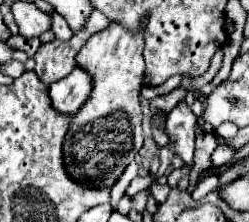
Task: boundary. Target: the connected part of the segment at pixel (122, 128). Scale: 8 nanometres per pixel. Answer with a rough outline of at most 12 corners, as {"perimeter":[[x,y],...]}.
{"perimeter":[[117,22],[75,56],[91,94],[65,170],[111,188],[143,146],[143,34]]}

